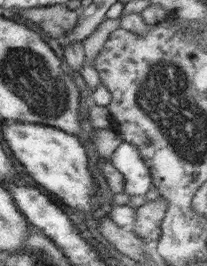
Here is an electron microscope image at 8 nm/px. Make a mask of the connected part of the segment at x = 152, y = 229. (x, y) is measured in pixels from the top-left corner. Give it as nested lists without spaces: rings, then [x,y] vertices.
[[[159,198],[154,202],[147,202],[136,209],[136,224],[131,230],[144,238],[146,242],[156,240],[160,236],[160,224],[167,211],[167,200]]]

